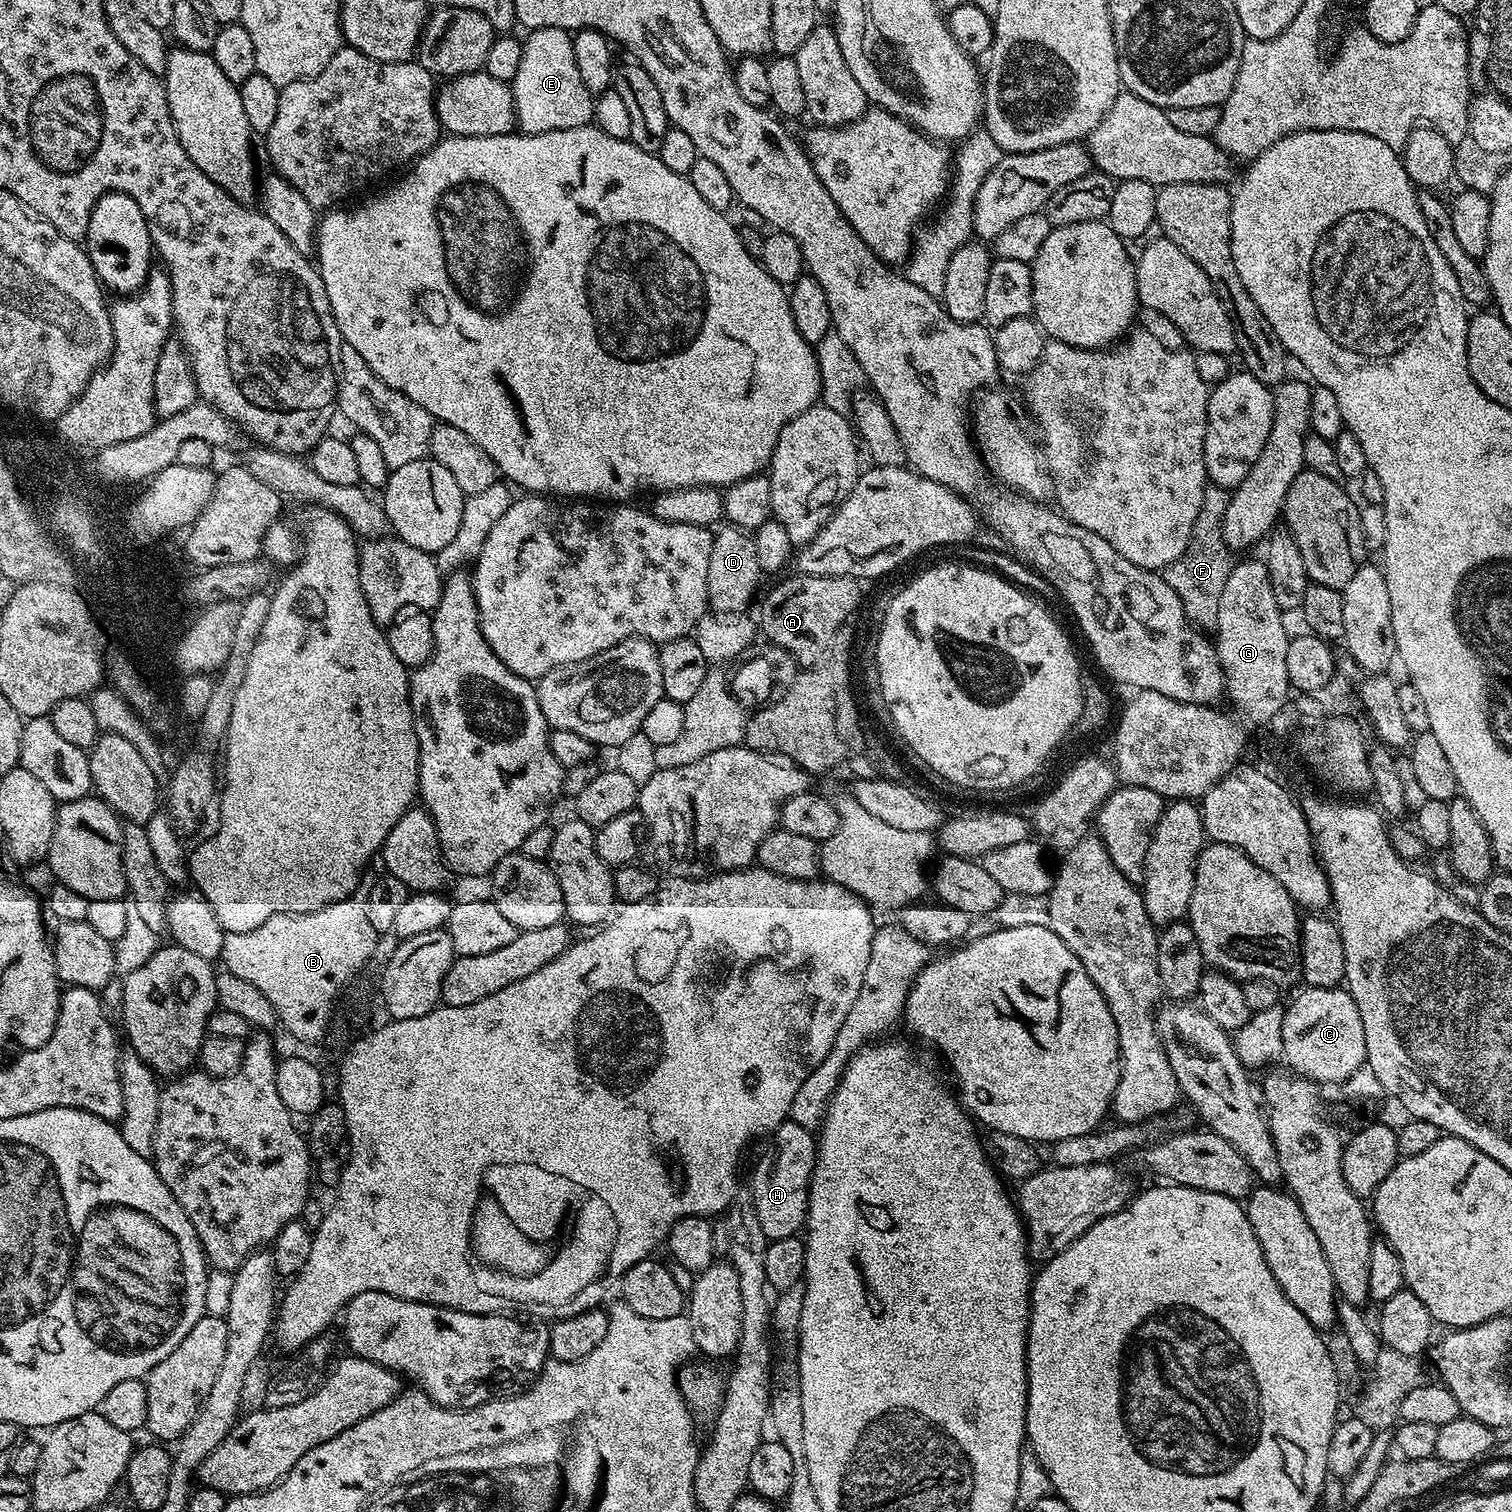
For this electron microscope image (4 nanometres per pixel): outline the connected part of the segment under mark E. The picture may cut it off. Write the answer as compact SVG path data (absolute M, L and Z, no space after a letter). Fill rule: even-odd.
M533 28L523 41L522 62L510 82L521 133L533 136L550 130L570 130L593 123L594 96L582 86L574 62L573 33L566 28Z

